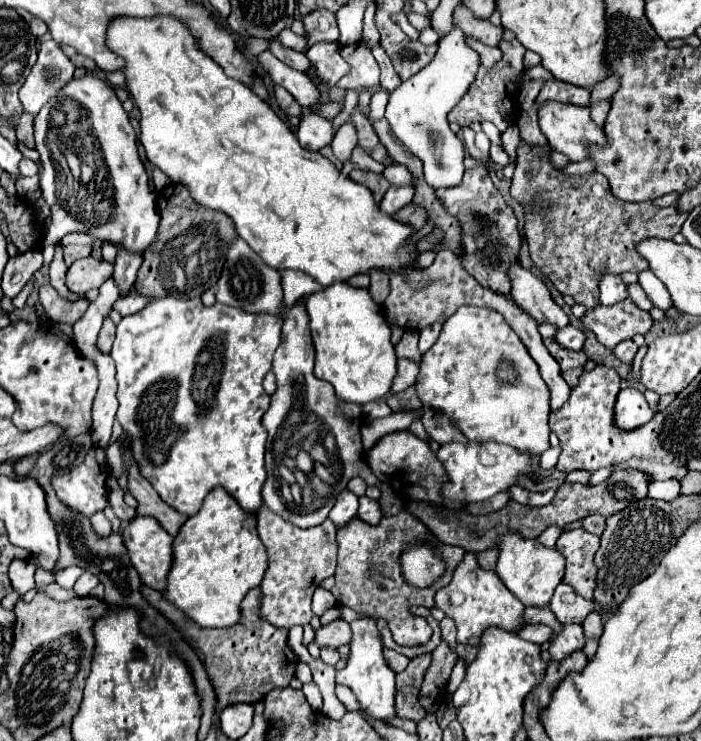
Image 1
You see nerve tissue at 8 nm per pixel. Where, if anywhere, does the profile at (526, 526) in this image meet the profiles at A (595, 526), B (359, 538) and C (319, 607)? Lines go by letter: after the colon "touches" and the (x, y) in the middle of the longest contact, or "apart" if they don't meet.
A: touches (595, 513)
B: touches (432, 532)
C: apart

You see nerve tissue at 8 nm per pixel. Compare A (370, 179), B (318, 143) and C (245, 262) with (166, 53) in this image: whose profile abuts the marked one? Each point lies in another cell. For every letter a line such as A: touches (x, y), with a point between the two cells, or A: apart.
A: touches (365, 186)
B: touches (303, 146)
C: touches (258, 254)

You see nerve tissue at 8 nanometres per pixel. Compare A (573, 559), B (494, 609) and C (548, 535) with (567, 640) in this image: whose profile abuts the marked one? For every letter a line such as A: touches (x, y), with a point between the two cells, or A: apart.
A: apart
B: apart
C: apart

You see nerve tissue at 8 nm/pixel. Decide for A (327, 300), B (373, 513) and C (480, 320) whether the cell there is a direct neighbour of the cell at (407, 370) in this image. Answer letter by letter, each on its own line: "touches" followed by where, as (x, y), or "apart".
A: touches (394, 375)
B: apart
C: touches (417, 375)

